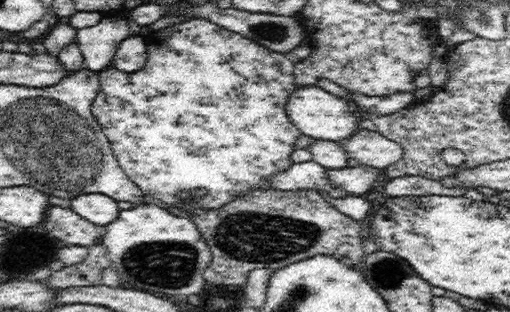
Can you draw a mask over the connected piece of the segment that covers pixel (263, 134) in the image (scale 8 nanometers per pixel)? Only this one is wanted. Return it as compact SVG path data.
M191 18L188 21L182 21L177 24L169 25L160 30L149 32L143 35L146 45L149 45L149 59L145 65L129 73L121 71L114 65L99 71L100 89L97 97L93 100L91 111L102 130L111 142L115 157L121 166L121 169L131 178L133 183L137 184L145 195L151 195L167 205L173 205L177 192L181 190L207 189L207 194L200 197L190 197L179 203L179 207L185 208L187 212L192 212L197 208L220 208L222 205L229 203L242 196L243 193L255 188L271 188L270 177L273 174L289 169L292 165L292 153L295 151L295 141L301 135L299 129L289 121L286 111L287 99L295 91L294 67L296 60L288 53L279 53L272 49L263 47L245 38L238 33L229 31L224 27L219 27L216 23L211 23L203 18Z

